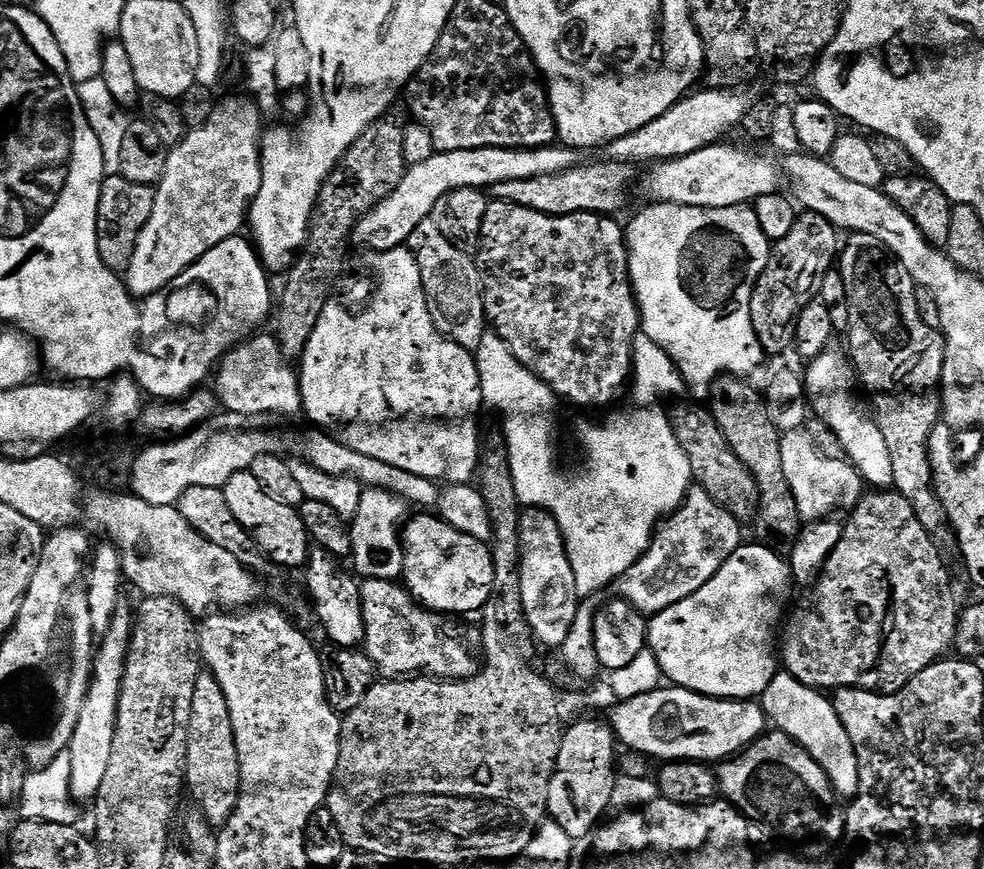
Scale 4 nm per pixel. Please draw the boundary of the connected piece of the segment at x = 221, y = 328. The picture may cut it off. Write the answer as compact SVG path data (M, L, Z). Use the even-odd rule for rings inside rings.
M237 234L214 246L176 279L177 289L192 287L197 291L212 288L212 292L216 292L216 316L212 316L212 324L208 324L204 332L180 332L180 340L176 340L176 348L180 348L180 351L199 352L204 358L223 357L225 352L249 339L259 329L256 327L267 318L272 306L274 308L269 273L255 247L242 237ZM200 280L204 280L204 284L200 284Z

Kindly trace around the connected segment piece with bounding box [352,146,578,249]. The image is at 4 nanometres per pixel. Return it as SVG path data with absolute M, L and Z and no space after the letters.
M567 146L546 148L479 148L478 150L454 150L436 152L420 164L411 165L399 186L382 200L355 225L353 241L361 246L370 243L389 246L390 249L403 247L422 221L431 217L434 206L444 195L459 188L488 190L495 184L522 178L538 177L542 174L565 172L577 167L577 149Z

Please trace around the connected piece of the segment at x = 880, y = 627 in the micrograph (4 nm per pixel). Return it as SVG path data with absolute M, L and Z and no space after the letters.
M906 501L906 510L908 510L908 512L904 512L904 514L874 514L874 512L872 512L872 514L862 514L862 516L860 516L860 511L858 511L858 514L850 514L846 520L846 522L854 522L854 524L848 524L852 528L850 532L854 532L854 528L864 528L864 536L862 536L862 540L856 540L856 538L854 538L854 542L860 542L860 544L854 544L854 548L852 548L852 544L844 544L840 540L838 546L842 546L842 548L838 550L838 554L834 554L834 560L830 562L830 566L824 566L820 571L820 577L816 579L816 583L811 589L811 592L813 591L812 601L809 602L808 608L802 609L801 612L794 613L793 616L791 613L791 615L787 617L786 627L782 632L782 668L787 675L793 676L795 680L802 682L807 688L815 688L817 690L828 690L824 688L829 688L829 690L835 690L838 688L864 688L867 692L879 692L881 694L885 692L896 692L898 689L907 686L907 684L909 684L909 682L913 680L919 672L926 670L931 664L934 664L937 660L941 659L941 657L947 653L944 652L947 648L951 649L953 647L954 639L956 637L956 617L958 615L958 607L956 608L956 600L952 597L952 584L948 581L948 568L944 565L944 560L940 557L940 552L936 549L936 544L932 541L931 534L924 529L927 528L925 521L921 520L920 517L916 515L914 506L910 501Z

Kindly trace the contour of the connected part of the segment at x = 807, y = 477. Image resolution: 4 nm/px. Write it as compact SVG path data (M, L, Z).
M808 430L785 432L780 437L782 448L782 470L786 470L786 482L794 494L801 517L805 521L815 522L833 515L835 508L844 507L851 510L859 502L862 489L862 477L851 463L840 460L824 460L822 453L816 449Z

